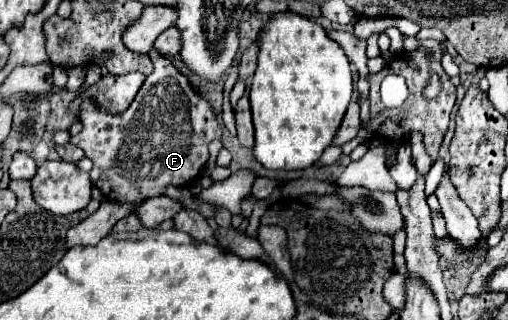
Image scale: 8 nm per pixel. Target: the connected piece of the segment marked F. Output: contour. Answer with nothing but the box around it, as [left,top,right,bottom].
[71,50,221,202]

